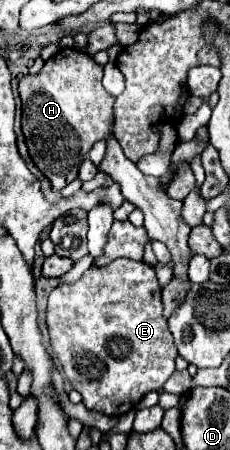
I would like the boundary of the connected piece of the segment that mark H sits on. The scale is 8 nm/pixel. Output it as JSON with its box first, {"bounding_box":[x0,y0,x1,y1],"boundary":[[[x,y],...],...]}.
{"bounding_box":[18,48,114,190],"boundary":[[[64,48],[52,60],[48,60],[40,74],[24,76],[18,84],[22,100],[22,132],[26,138],[28,154],[38,170],[50,180],[52,190],[62,190],[66,184],[76,180],[82,160],[98,140],[108,140],[114,134],[114,96],[102,86],[102,66],[92,56],[78,48]]]}

